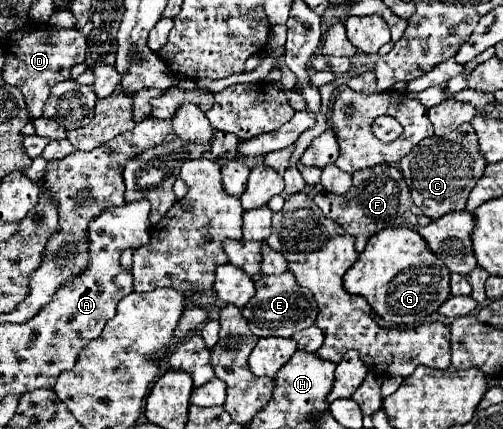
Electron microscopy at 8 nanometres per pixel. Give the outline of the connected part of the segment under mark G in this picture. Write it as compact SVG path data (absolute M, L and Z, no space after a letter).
M388 227L368 239L358 261L344 275L344 289L350 295L364 297L372 311L390 325L412 327L432 315L450 297L448 279L450 271L428 251L428 245L416 231Z

